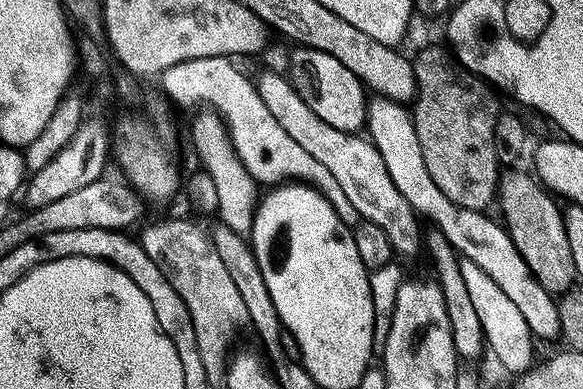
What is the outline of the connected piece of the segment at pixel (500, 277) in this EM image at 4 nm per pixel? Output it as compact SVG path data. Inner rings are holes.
M375 96L369 100L366 131L382 155L391 180L394 181L394 185L402 193L402 197L406 198L413 211L426 221L428 219L429 224L446 237L459 256L474 261L487 273L493 286L505 293L522 313L526 319L526 325L535 338L558 339L561 336L561 319L558 317L557 300L533 278L531 270L503 224L498 225L485 212L454 205L438 189L438 185L434 184L434 179L430 177L422 158L422 149L411 112L401 103Z

